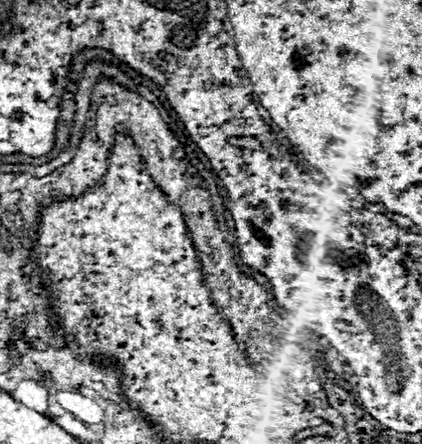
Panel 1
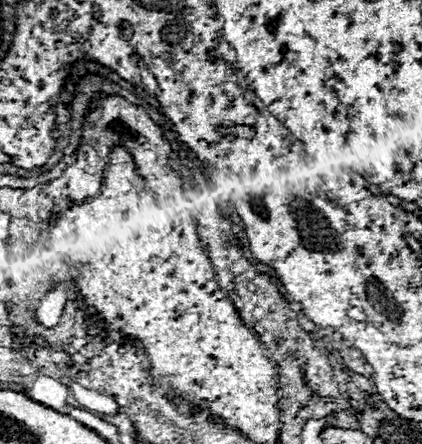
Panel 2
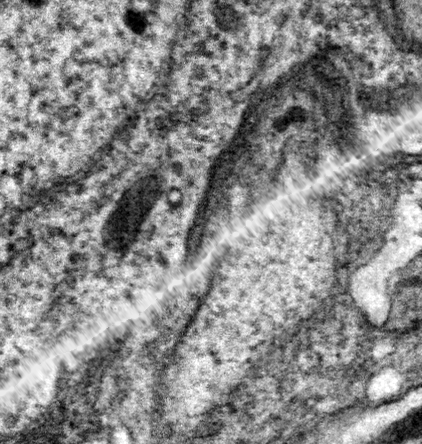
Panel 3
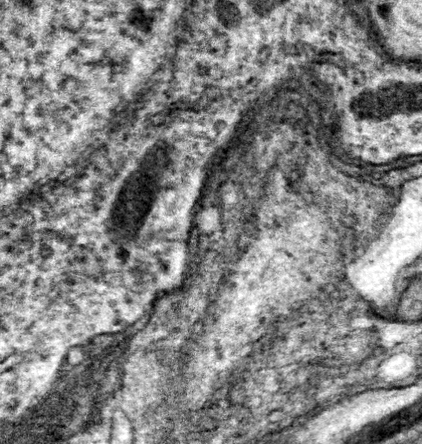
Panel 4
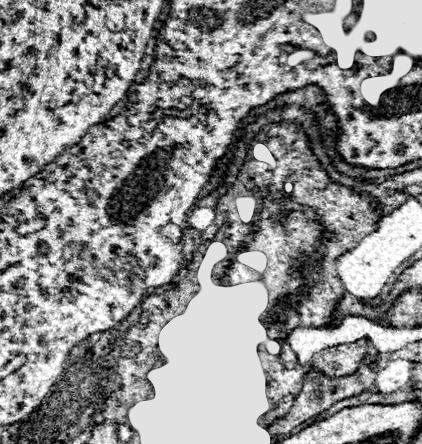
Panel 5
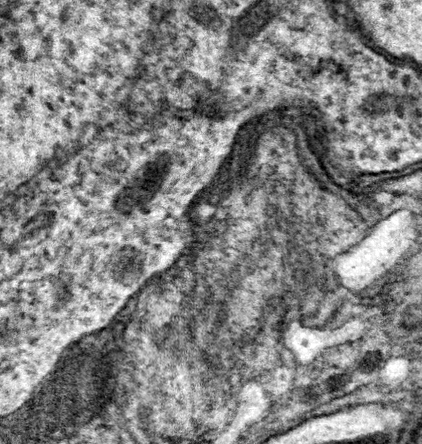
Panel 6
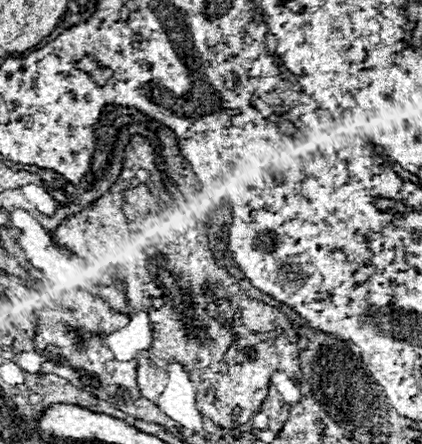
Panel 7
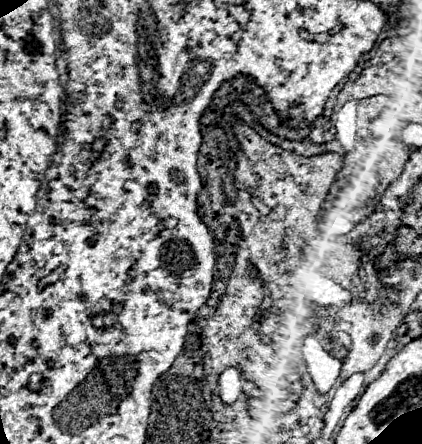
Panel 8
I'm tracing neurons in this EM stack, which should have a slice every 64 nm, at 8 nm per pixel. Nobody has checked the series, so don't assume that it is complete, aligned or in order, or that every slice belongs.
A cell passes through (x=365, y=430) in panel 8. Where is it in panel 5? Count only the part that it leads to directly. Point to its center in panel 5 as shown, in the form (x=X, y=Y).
(x=357, y=437)

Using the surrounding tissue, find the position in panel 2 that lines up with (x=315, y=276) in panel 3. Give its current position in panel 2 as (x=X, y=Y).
(x=110, y=275)

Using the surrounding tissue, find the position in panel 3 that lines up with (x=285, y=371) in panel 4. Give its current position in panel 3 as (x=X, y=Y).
(x=285, y=380)

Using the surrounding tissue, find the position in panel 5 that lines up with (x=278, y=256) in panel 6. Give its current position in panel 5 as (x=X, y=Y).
(x=272, y=254)

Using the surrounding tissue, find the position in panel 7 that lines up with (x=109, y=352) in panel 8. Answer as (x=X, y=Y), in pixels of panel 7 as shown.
(x=371, y=293)

